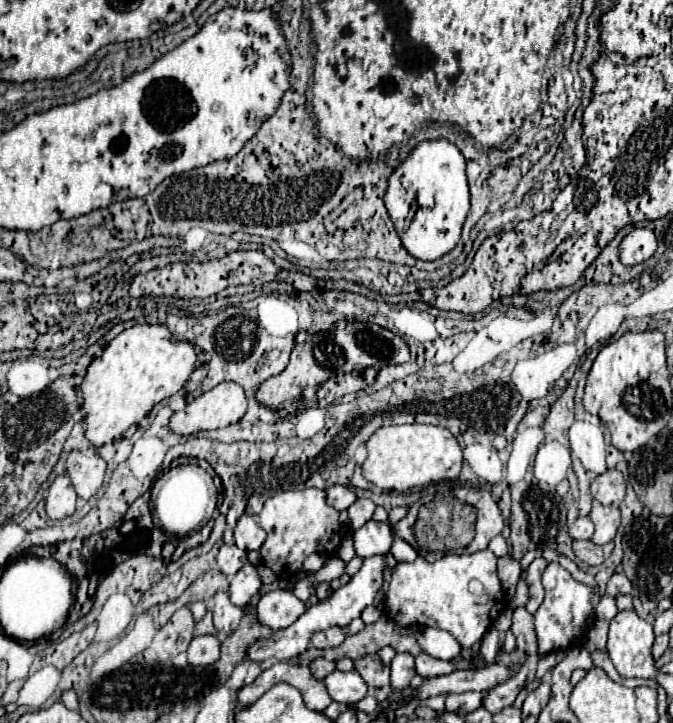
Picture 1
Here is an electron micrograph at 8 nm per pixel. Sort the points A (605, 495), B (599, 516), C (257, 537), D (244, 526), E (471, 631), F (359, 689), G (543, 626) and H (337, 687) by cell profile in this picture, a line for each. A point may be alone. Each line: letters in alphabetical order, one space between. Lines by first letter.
A
B
C D
E
F H
G

